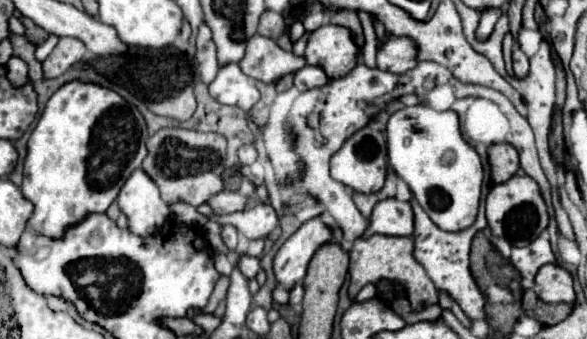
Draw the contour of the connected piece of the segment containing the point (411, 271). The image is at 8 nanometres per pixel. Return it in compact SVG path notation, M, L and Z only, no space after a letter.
M374 234L370 238L360 236L354 240L354 246L350 250L350 286L348 286L348 298L354 300L356 294L360 292L362 286L368 282L376 284L378 280L386 278L396 284L396 290L406 290L410 304L414 310L422 310L422 304L432 306L438 304L438 290L428 278L426 270L416 262L412 256L414 252L414 240L412 238L400 238L400 236L384 236L384 234Z

